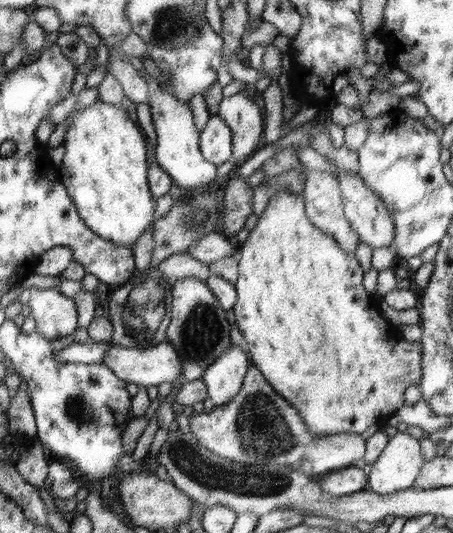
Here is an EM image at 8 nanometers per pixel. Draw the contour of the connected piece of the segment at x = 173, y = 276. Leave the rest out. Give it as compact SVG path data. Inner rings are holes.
M188 252L167 257L159 263L158 269L163 273L163 281L167 284L190 277L205 281L211 274L208 264L198 261Z

